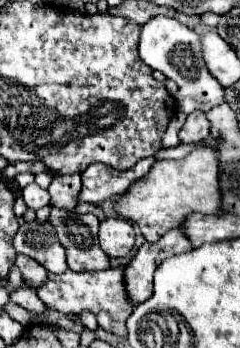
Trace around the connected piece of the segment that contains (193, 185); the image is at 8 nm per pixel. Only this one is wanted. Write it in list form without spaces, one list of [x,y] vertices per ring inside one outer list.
[[[198,146],[182,160],[154,162],[150,172],[132,182],[126,194],[114,202],[114,212],[130,222],[136,222],[150,244],[158,242],[164,232],[178,228],[190,212],[220,214],[216,150],[212,146]]]

